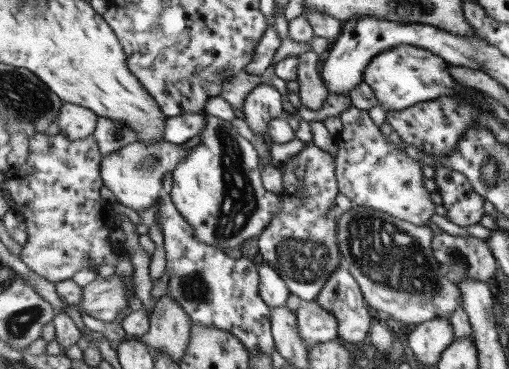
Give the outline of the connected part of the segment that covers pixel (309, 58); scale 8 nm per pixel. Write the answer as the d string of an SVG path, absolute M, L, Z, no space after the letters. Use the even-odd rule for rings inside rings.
M311 52L303 54L298 61L298 72L301 103L312 111L324 109L329 97L329 88L318 73L318 58Z

